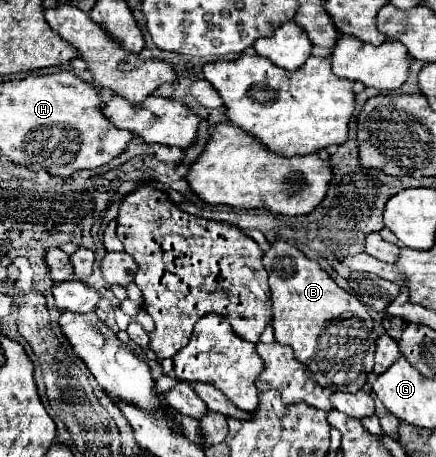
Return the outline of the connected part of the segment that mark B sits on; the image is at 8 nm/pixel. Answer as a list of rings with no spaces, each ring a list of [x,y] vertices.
[[[277,241],[265,251],[263,265],[269,273],[275,341],[291,345],[295,357],[309,367],[319,385],[347,393],[361,391],[373,369],[377,339],[367,307],[341,289],[315,261],[285,241]]]

